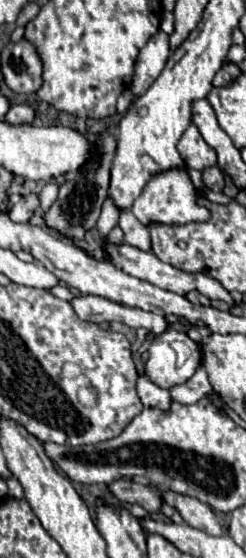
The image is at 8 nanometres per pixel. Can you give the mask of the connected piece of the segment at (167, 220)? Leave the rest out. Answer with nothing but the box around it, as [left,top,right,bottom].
[132,170,210,224]

